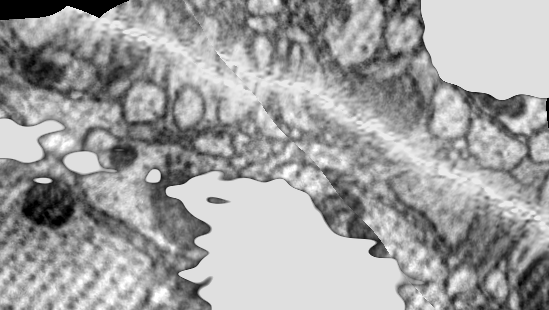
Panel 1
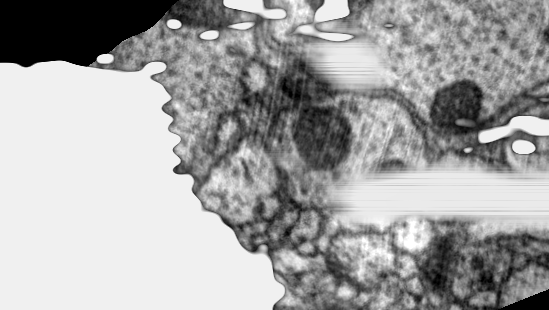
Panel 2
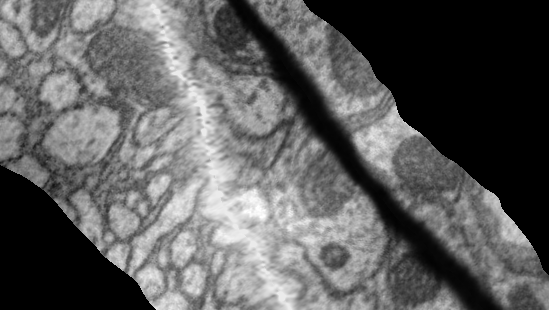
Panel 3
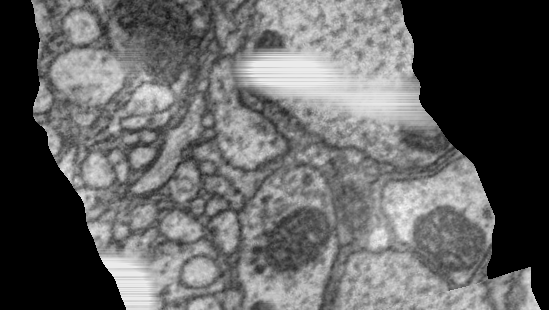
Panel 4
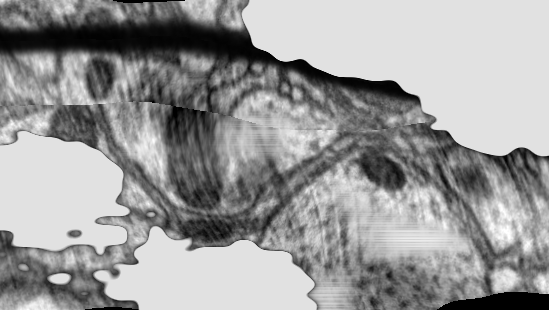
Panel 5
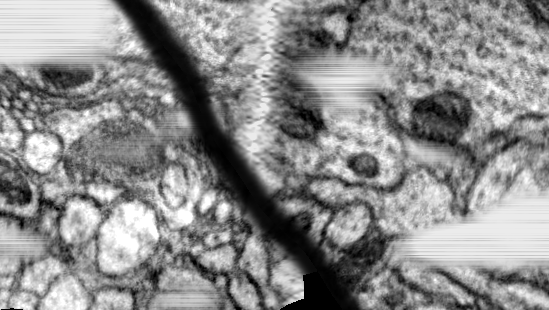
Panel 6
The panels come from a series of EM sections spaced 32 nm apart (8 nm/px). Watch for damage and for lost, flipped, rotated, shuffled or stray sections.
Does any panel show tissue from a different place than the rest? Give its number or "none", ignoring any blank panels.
none

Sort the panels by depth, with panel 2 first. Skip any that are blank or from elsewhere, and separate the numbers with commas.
2, 6, 3, 5, 4, 1

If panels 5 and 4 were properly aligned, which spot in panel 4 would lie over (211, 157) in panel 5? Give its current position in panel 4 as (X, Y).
(288, 220)

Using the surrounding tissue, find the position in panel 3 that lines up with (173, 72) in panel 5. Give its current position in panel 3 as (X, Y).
(278, 213)

